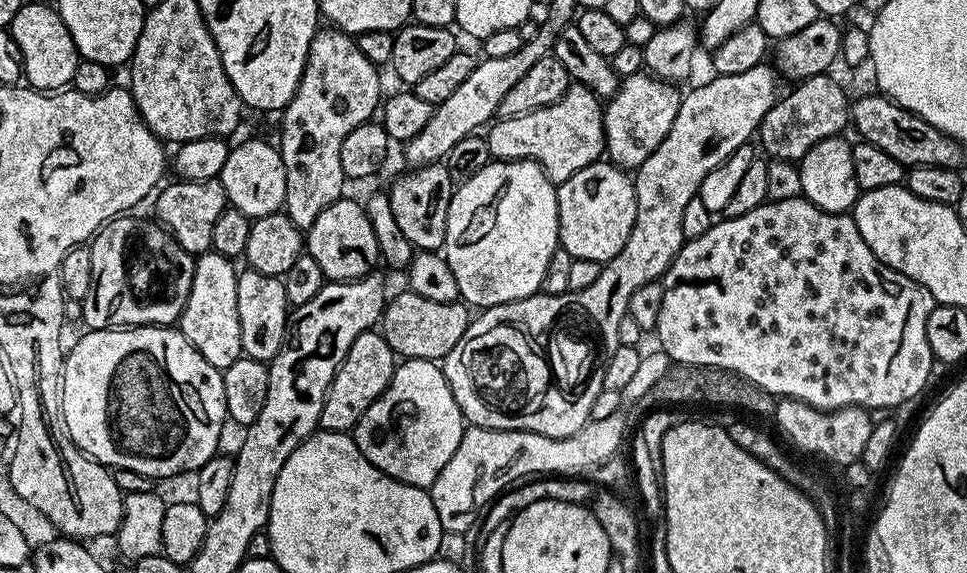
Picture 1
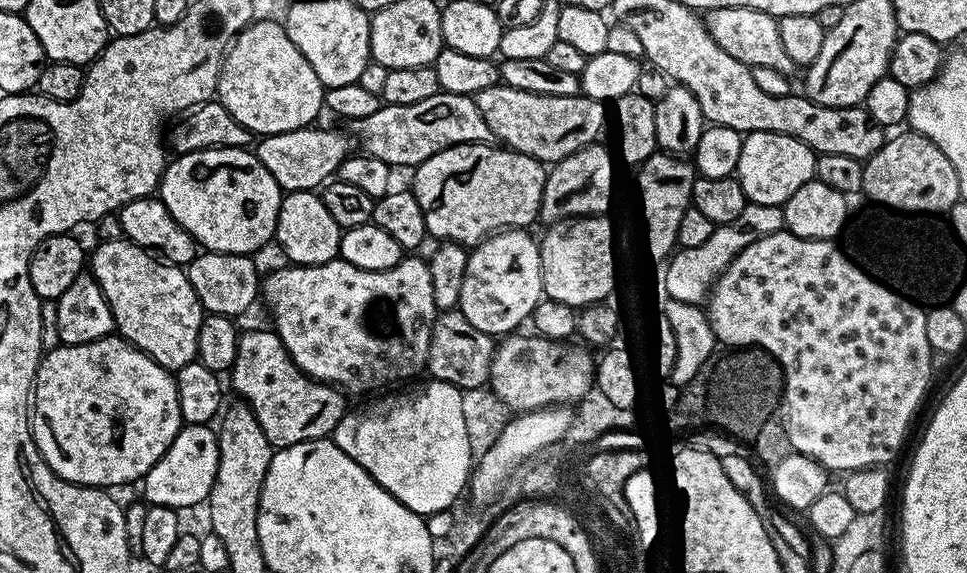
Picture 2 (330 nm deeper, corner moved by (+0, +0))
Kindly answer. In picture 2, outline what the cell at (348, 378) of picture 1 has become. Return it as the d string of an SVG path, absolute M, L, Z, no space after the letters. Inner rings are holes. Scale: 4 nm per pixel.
M272 330L248 333L245 331L241 335L236 361L230 369L231 376L233 386L240 391L239 399L252 409L252 413L256 415L258 426L262 426L262 430L268 441L271 442L273 449L289 448L298 442L331 437L339 424L339 420L346 413L346 407L344 407L345 393L333 385L324 384L320 380L314 380L307 376L292 361L290 354L284 348L284 343Z

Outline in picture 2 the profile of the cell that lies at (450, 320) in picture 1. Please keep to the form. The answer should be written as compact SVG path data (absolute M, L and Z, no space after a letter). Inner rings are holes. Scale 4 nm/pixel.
M458 310L440 312L430 334L430 350L426 372L429 377L453 384L458 389L483 388L489 383L488 375L497 341L482 330L470 326L468 319Z

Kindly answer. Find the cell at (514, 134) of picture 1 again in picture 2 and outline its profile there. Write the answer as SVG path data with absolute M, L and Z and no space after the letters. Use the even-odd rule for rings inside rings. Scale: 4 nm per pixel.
M459 144L416 165L410 190L422 206L429 237L475 246L497 230L524 230L537 223L546 168L507 146Z

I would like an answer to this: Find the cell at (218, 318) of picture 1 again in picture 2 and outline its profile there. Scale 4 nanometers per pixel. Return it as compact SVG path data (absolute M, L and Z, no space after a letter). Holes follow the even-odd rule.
M117 238L90 252L90 275L98 282L112 311L115 331L136 345L156 364L179 370L197 359L198 330L206 315L194 286L183 267L169 264L132 244Z

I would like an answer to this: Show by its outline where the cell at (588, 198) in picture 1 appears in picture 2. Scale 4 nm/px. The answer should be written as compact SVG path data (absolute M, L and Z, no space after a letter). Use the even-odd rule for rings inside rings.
M607 215L571 216L568 220L560 220L543 230L544 237L539 237L540 265L542 266L542 282L544 296L554 302L566 302L574 309L586 308L590 304L604 302L616 282L616 232L608 221Z

